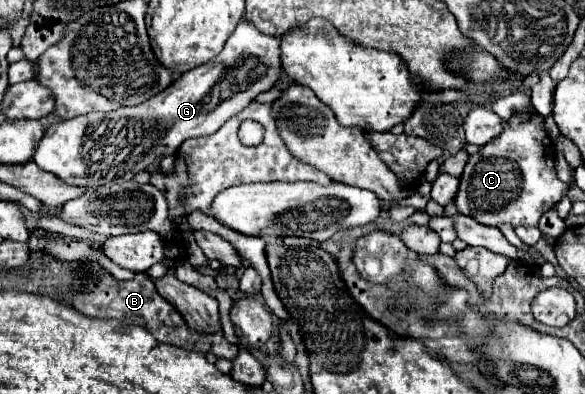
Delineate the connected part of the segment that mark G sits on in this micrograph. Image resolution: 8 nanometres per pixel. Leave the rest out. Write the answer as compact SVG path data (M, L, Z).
M243 18L219 56L185 72L159 96L139 106L123 108L123 128L107 126L101 114L61 120L47 128L33 160L41 170L85 188L101 188L119 178L133 180L137 172L147 170L157 158L175 154L187 138L217 132L223 122L241 112L259 92L269 90L279 74L279 38L259 32Z

